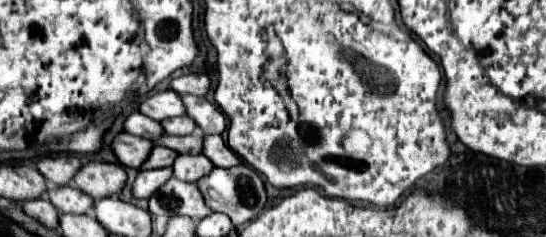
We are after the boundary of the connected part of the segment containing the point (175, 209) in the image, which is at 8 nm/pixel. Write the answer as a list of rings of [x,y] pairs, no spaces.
[[[170,177],[148,201],[152,215],[188,215],[194,221],[200,221],[202,217],[212,213],[206,207],[198,187],[194,183],[178,181],[176,177]]]

